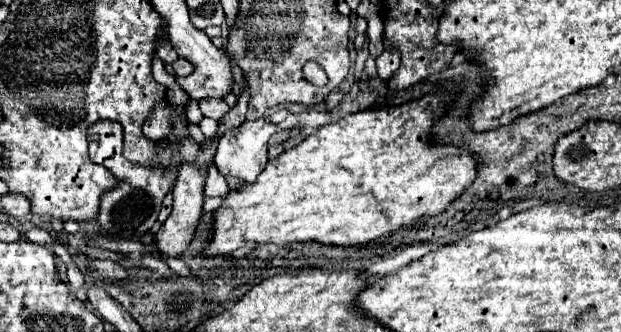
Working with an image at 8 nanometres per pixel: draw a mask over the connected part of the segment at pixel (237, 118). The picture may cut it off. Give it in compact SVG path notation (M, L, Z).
M243 90L243 94L237 100L237 106L233 110L229 110L221 120L219 120L219 134L217 138L221 138L229 128L241 126L245 122L245 112L247 112L247 104L249 104L249 90Z

